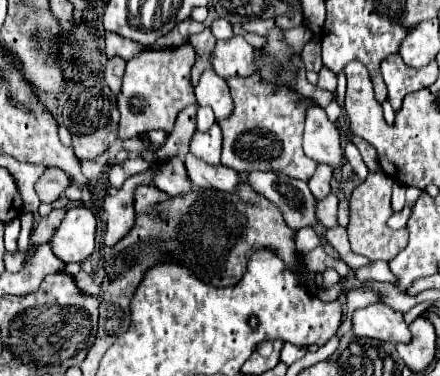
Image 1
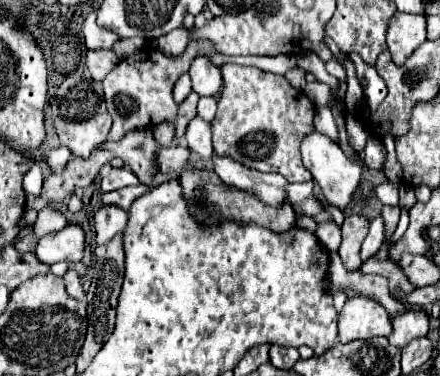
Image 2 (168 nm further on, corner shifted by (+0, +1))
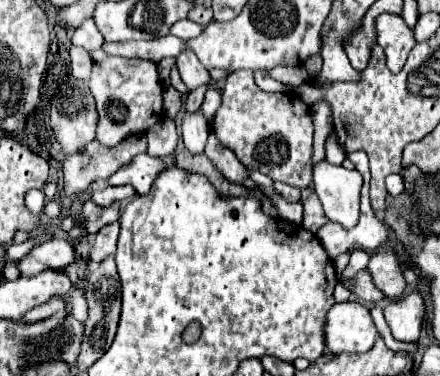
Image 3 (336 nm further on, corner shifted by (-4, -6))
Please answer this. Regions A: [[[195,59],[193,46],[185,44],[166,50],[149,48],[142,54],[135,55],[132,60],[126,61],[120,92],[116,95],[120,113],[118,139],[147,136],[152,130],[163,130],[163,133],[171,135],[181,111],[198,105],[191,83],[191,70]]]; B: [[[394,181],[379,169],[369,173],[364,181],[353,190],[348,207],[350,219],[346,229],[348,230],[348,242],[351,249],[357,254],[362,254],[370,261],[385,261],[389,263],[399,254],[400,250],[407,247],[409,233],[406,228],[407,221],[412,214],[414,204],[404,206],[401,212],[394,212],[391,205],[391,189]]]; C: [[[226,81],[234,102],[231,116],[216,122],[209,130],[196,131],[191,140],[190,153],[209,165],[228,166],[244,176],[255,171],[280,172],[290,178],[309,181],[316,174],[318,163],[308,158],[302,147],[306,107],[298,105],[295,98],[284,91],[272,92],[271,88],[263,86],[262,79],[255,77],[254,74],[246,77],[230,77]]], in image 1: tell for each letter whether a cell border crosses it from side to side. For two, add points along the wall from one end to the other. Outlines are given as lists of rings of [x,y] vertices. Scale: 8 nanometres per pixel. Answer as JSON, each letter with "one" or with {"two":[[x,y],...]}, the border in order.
{"A":"one","B":{"two":[[394,212],[386,222],[394,229],[405,227]]},"C":{"two":[[218,122],[222,133],[221,164]]}}

